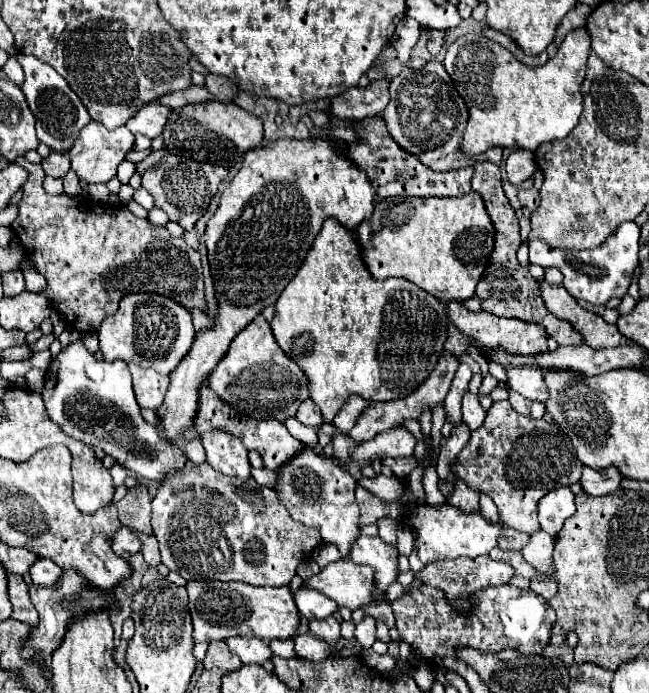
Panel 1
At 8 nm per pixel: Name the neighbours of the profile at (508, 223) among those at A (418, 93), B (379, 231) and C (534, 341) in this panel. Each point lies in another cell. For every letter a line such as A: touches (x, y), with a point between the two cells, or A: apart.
A: touches (486, 161)
B: touches (493, 235)
C: touches (517, 319)

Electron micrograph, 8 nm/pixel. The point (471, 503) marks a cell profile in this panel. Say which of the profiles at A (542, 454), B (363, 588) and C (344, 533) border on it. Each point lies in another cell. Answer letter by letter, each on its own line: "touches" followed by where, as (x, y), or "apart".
A: touches (467, 484)
B: apart
C: apart

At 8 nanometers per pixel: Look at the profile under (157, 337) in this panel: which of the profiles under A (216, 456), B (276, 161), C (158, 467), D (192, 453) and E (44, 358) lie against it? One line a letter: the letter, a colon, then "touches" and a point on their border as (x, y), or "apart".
A: apart
B: touches (185, 355)
C: touches (115, 360)
D: apart
E: apart

